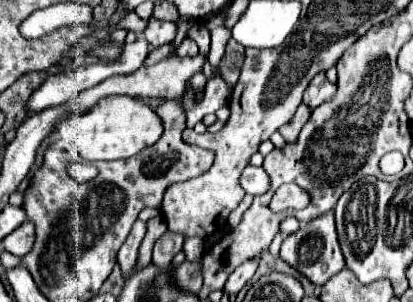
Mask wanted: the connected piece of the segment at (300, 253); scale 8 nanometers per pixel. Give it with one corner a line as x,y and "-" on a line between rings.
333,211
309,221
307,225
303,225
299,231
287,235
281,243
281,257
293,265
295,269
299,269
305,277
309,277
311,283
315,285
323,285
327,283
333,275
337,275
343,267
345,267
345,259
337,241
337,231
335,231
335,215

